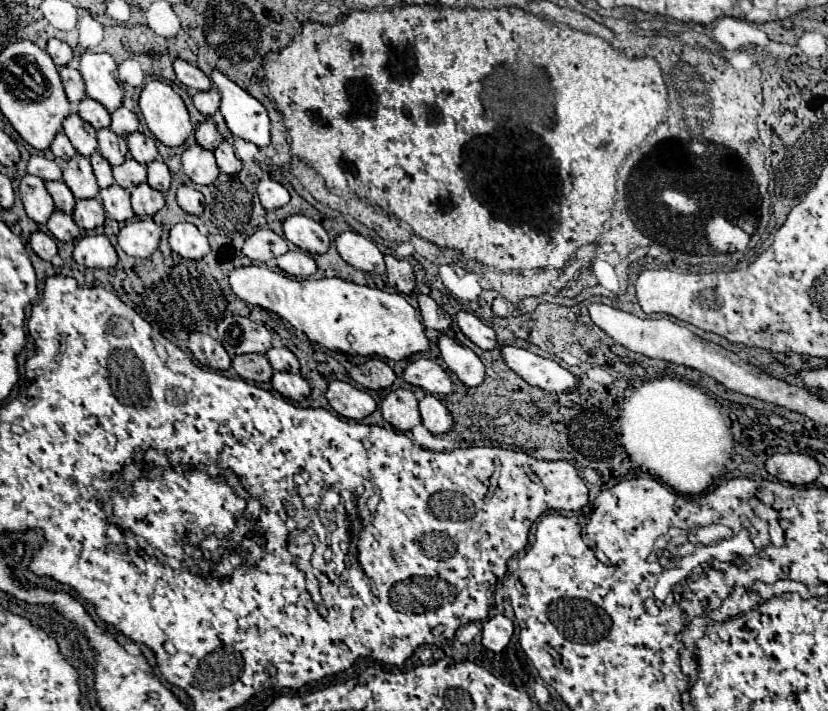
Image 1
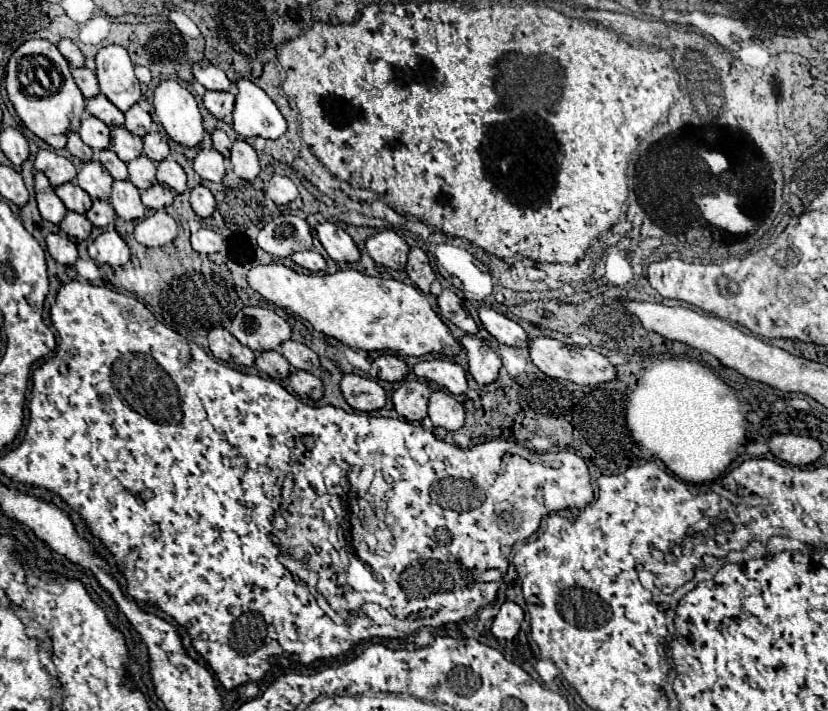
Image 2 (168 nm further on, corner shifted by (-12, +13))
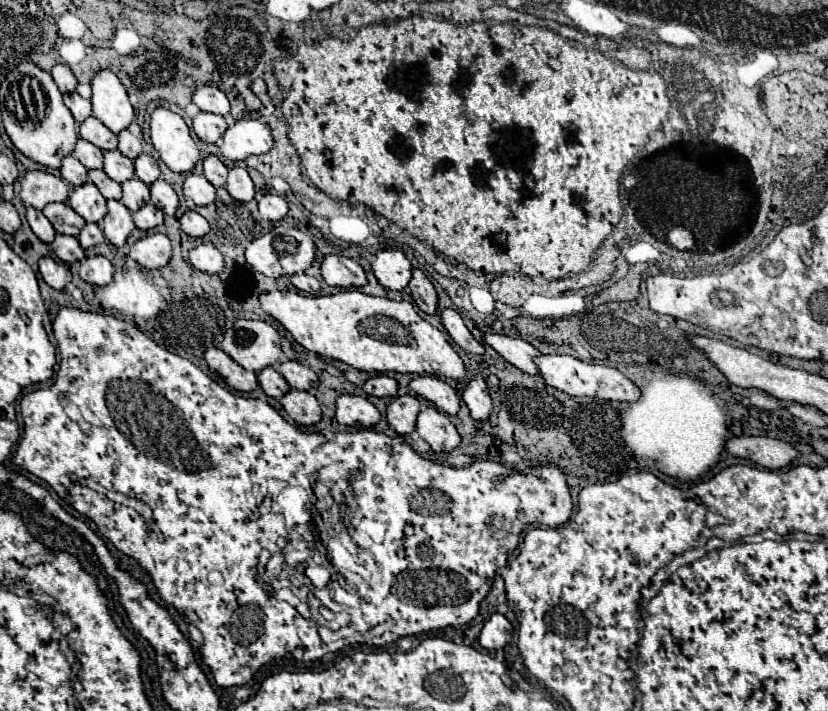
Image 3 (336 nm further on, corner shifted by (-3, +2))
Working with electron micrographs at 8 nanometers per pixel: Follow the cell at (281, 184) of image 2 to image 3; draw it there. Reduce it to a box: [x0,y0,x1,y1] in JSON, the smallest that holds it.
[259,194,287,220]

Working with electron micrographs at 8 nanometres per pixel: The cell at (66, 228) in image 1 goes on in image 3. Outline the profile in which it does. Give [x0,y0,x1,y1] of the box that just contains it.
[51,234,85,264]

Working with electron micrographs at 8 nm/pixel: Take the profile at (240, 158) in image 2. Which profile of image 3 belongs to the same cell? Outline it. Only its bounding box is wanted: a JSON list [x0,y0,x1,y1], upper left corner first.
[225,164,255,202]

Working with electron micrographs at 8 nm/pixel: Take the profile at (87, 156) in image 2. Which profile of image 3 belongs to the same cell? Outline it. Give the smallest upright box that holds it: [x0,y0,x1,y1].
[61,154,87,186]

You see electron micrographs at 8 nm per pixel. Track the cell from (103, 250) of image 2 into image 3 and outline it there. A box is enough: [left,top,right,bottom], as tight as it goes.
[79,256,113,286]

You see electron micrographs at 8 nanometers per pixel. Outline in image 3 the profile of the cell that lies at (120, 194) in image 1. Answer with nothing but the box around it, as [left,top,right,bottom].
[101,200,135,246]

